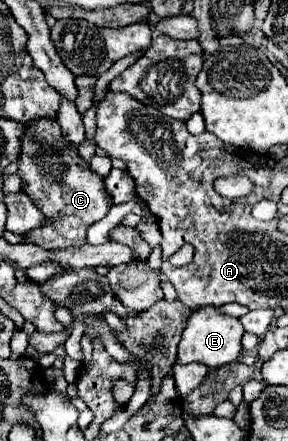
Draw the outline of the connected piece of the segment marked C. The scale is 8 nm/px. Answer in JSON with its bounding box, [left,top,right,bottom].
[18,119,110,249]

